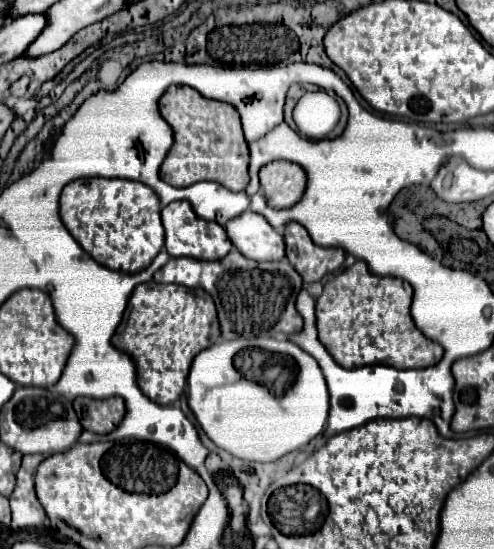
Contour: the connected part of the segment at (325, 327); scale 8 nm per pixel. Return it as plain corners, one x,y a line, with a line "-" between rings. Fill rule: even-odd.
358,260
324,284
316,300
318,338
344,368
386,364
392,368
428,368
440,362
444,350
426,338
410,318
412,286
400,278
376,276

